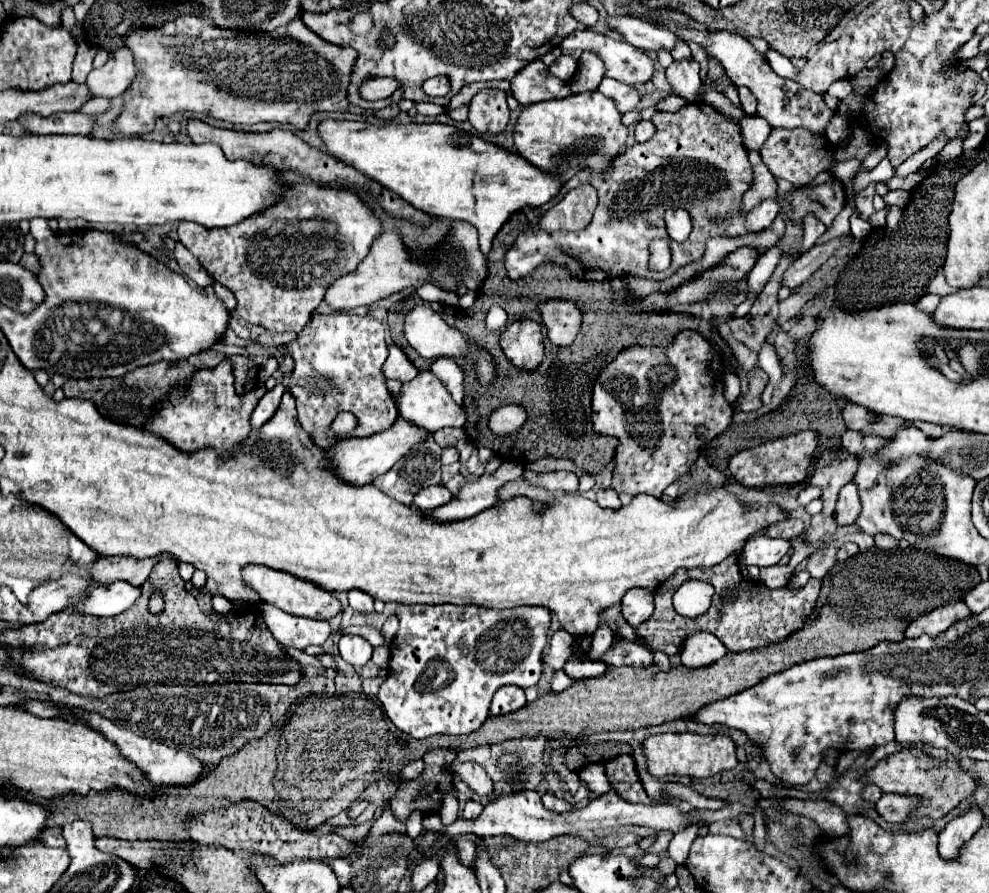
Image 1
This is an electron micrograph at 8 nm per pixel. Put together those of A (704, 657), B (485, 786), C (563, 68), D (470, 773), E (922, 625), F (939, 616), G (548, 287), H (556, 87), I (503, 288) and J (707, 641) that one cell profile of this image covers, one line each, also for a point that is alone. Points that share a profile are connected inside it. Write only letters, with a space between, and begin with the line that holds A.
A J
B D
C
E F
G I
H

